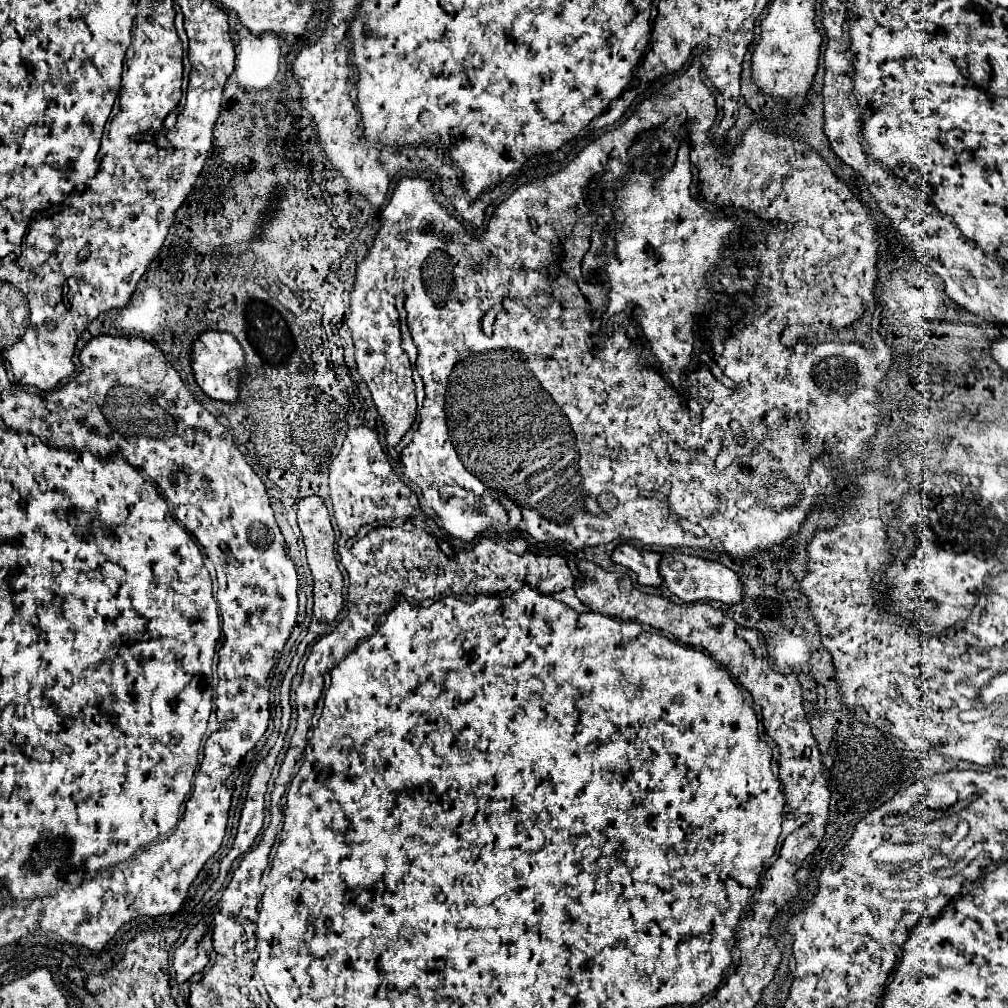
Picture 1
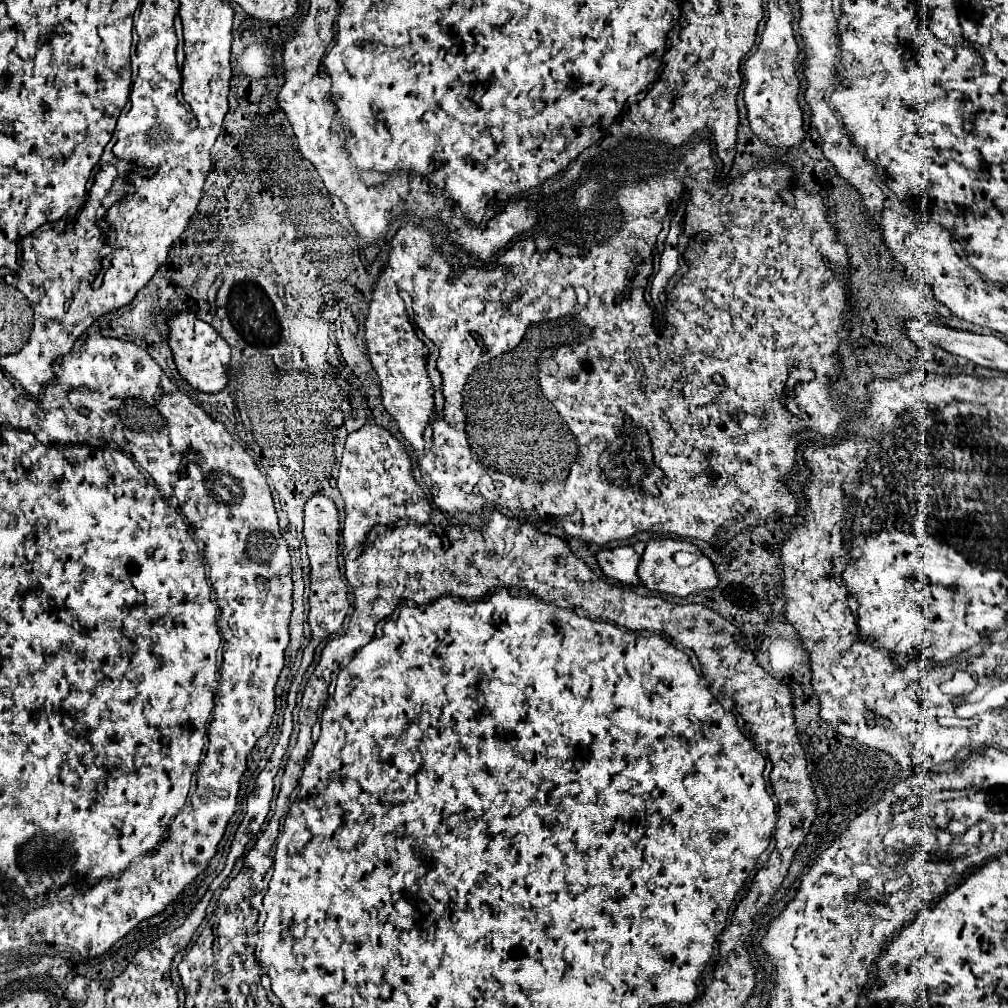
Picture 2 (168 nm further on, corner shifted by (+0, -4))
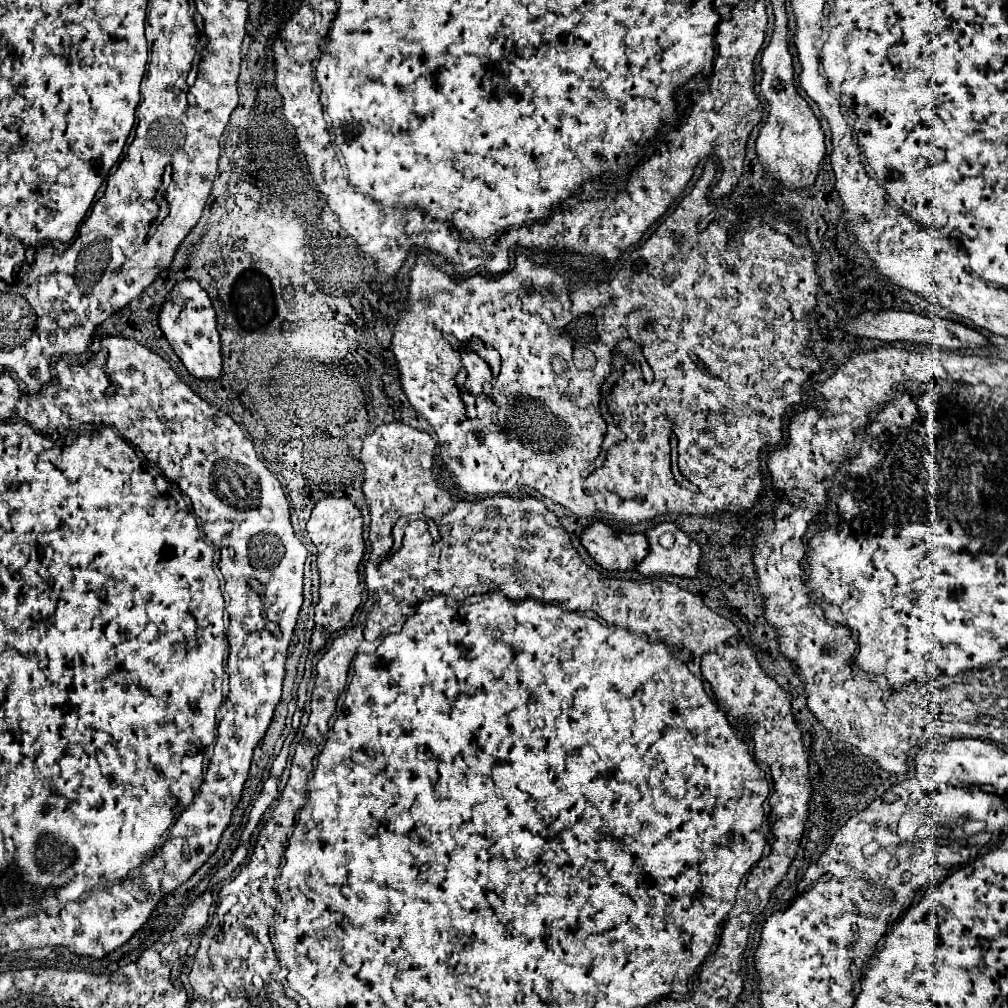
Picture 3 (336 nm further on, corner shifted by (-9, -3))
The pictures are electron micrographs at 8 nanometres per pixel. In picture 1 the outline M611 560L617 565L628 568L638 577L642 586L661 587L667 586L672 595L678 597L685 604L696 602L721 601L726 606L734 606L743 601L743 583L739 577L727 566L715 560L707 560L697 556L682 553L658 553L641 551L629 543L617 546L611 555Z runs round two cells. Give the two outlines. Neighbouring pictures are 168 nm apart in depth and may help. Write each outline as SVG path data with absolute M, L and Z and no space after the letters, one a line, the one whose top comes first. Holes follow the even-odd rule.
M629 543L617 546L611 555L611 560L617 565L628 568L638 577L642 586L661 587L664 585L663 577L659 571L662 553L641 551Z
M672 551L662 554L659 571L668 591L685 602L685 604L721 601L721 604L726 606L734 606L743 601L743 583L741 583L739 577L732 569L717 563L715 560L707 560Z

